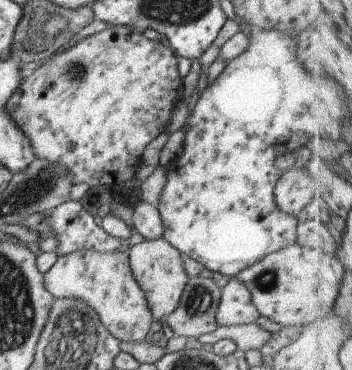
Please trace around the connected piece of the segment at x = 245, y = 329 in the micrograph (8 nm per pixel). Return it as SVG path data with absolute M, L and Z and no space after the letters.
M254 322L236 326L219 326L214 331L210 331L210 333L200 335L197 340L202 345L213 345L220 339L232 339L236 348L246 353L249 350L260 351L270 341L271 337L270 332Z

